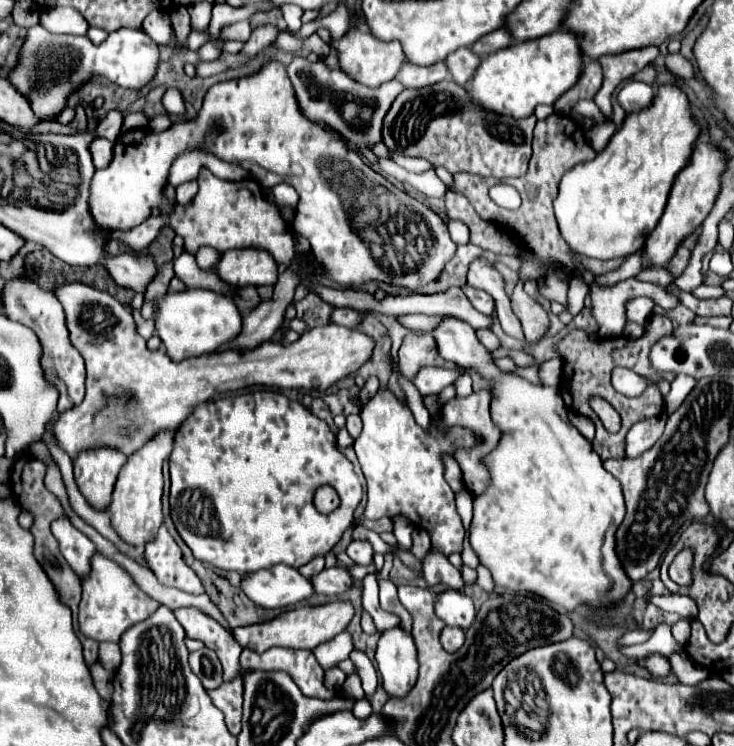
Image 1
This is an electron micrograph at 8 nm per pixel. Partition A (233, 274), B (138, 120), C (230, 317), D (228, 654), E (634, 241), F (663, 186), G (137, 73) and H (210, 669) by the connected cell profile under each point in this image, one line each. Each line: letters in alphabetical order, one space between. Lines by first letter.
A
B
C
D
E F
G
H

